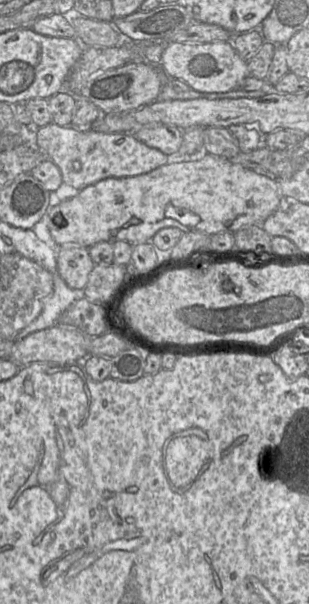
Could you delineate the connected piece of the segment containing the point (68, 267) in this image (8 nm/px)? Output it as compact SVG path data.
M66 243L57 248L57 271L72 290L83 290L95 263L89 250L74 243Z

